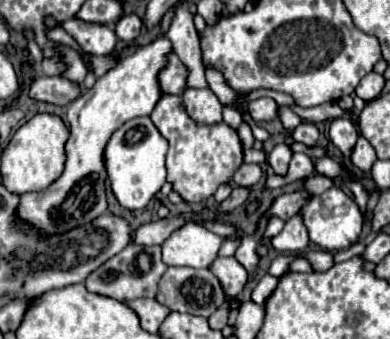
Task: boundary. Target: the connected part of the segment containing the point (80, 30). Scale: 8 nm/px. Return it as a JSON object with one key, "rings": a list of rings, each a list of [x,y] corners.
{"rings":[[[51,17],[46,18],[45,24],[49,28],[62,27],[92,56],[110,56],[116,50],[118,38],[110,26],[86,24],[86,22],[80,22],[76,18],[57,23]]]}

